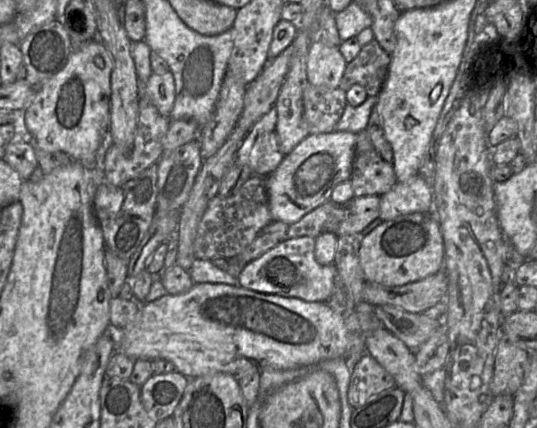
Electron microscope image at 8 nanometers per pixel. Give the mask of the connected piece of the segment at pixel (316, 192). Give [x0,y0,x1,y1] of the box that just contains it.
[266,131,356,222]

